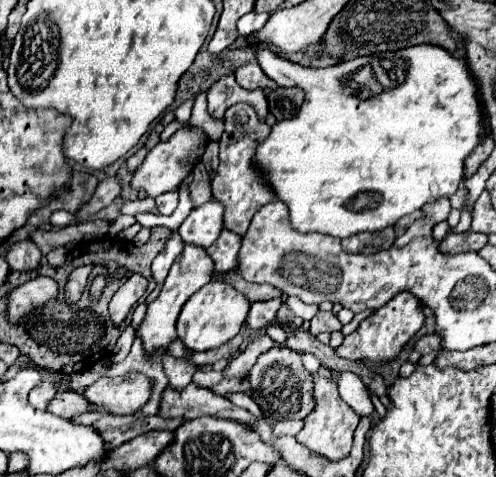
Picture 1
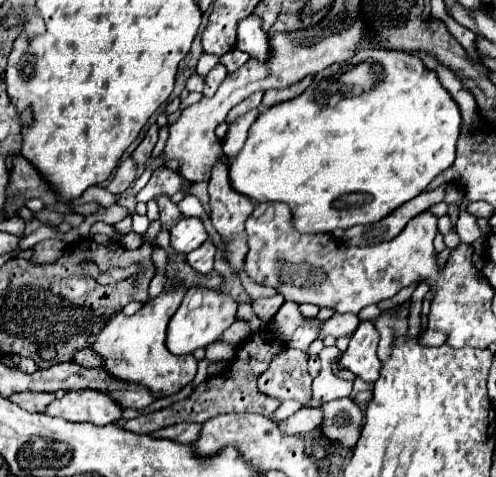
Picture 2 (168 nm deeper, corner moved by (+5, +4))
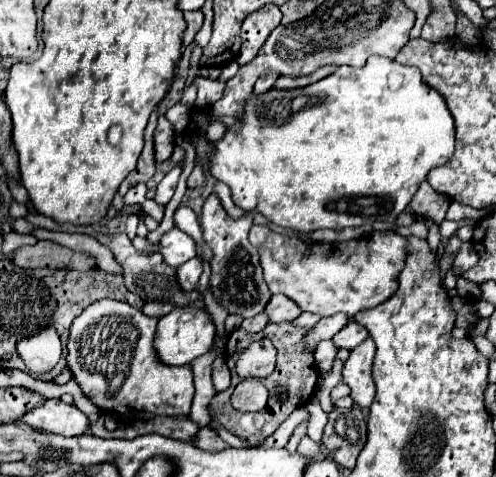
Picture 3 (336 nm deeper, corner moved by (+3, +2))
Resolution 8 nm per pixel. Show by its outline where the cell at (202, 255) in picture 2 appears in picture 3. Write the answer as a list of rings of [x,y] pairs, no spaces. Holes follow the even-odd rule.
[[[197,256],[187,260],[185,264],[181,264],[177,270],[177,282],[179,282],[181,290],[185,290],[185,292],[195,290],[201,272],[203,272],[203,264],[201,264],[201,258],[197,258]]]

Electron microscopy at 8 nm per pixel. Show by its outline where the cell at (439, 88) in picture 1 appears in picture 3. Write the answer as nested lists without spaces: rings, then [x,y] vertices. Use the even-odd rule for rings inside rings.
[[[373,56],[363,68],[340,66],[335,74],[305,88],[271,88],[265,94],[251,94],[245,100],[243,112],[237,114],[237,124],[229,126],[225,136],[213,142],[209,174],[231,188],[233,202],[245,212],[259,212],[281,228],[313,232],[319,228],[363,226],[377,220],[395,222],[427,172],[445,164],[453,150],[455,126],[439,92],[433,92],[421,80],[417,68]],[[391,72],[403,78],[399,90],[389,88]],[[299,96],[305,98],[305,102],[293,112],[293,100]]]

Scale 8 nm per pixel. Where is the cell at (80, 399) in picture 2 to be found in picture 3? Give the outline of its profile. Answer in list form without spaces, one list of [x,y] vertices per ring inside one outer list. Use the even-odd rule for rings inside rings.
[[[45,400],[45,404],[27,412],[21,422],[45,434],[81,436],[89,430],[89,418],[75,406],[61,400]]]

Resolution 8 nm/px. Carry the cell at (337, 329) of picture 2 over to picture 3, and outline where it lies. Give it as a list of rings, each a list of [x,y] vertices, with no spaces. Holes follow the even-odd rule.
[[[353,320],[345,326],[345,330],[341,330],[333,342],[339,346],[339,348],[347,348],[347,350],[353,350],[355,346],[359,346],[361,340],[365,340],[369,334],[367,330],[361,330],[361,326],[357,326]]]

